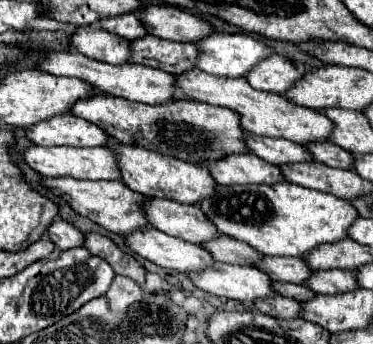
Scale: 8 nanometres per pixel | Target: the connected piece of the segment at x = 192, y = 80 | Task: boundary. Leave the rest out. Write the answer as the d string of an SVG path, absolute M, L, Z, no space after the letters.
M190 69L180 75L176 75L176 87L184 91L188 99L220 105L236 111L240 115L240 127L254 135L266 135L266 137L280 137L294 141L298 145L310 143L310 141L328 141L328 135L332 133L334 125L332 121L322 113L308 107L298 107L284 97L276 93L264 93L258 89L252 89L246 79L226 79L226 77L212 77L200 69Z

